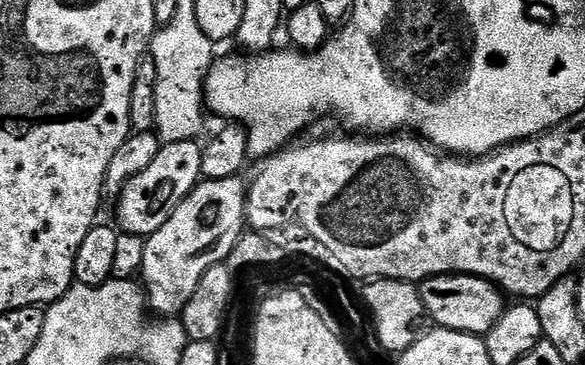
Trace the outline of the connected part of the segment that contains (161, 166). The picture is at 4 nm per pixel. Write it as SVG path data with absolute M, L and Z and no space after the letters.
M190 139L165 143L154 157L154 161L128 181L128 184L120 190L118 196L120 204L116 207L115 222L121 232L147 237L162 229L166 221L170 221L170 213L174 213L176 206L196 188L197 183L201 182L200 148L199 142Z

